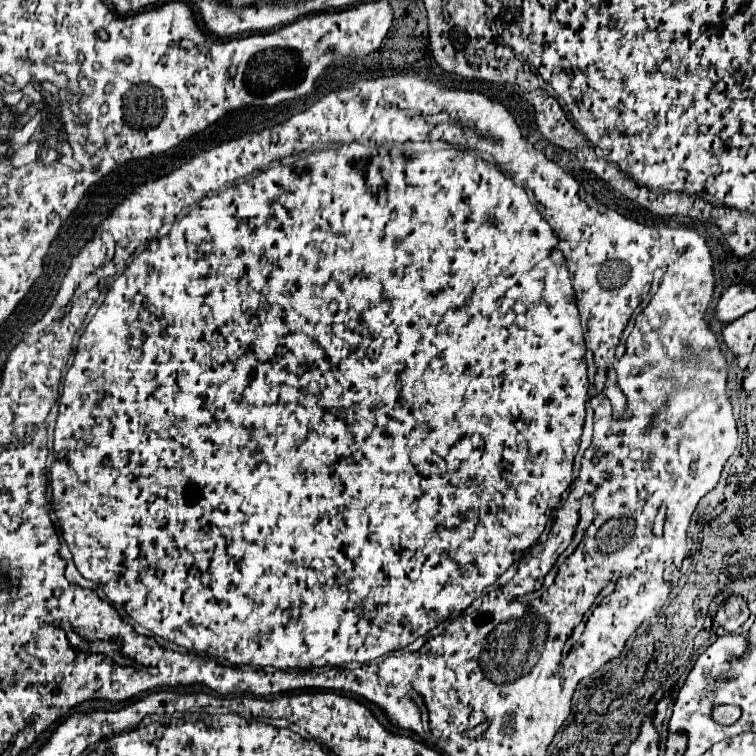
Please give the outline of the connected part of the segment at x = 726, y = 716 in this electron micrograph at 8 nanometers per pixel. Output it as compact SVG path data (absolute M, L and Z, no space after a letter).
M714 706L716 710L712 710L712 720L718 724L732 724L734 720L740 718L740 710L736 706Z

